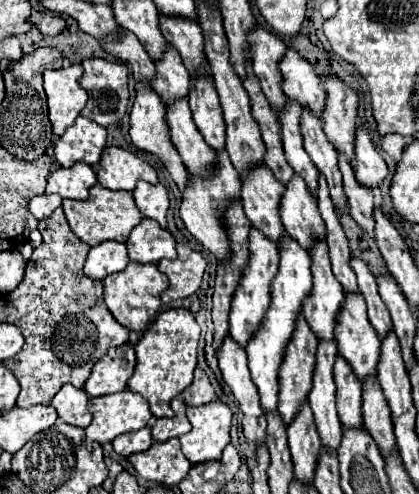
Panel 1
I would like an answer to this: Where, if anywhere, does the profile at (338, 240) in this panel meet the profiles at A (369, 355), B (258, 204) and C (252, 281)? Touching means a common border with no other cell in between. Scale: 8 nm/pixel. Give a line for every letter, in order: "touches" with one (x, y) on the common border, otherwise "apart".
A: touches (350, 290)
B: apart
C: apart

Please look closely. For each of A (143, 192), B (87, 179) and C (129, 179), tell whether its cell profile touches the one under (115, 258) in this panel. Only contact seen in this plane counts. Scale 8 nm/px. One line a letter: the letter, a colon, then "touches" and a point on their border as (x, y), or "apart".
A: apart
B: apart
C: apart

